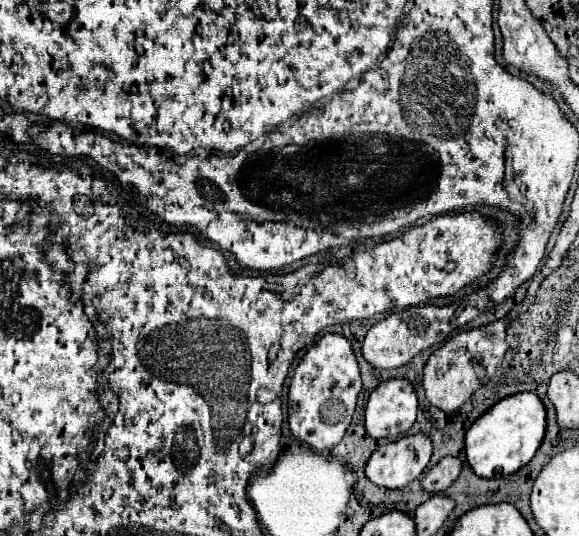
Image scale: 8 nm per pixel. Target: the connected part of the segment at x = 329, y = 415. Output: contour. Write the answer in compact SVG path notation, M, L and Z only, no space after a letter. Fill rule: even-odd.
M325 333L307 349L289 385L289 429L293 437L319 453L341 443L351 425L359 391L361 375L349 339L339 333Z

